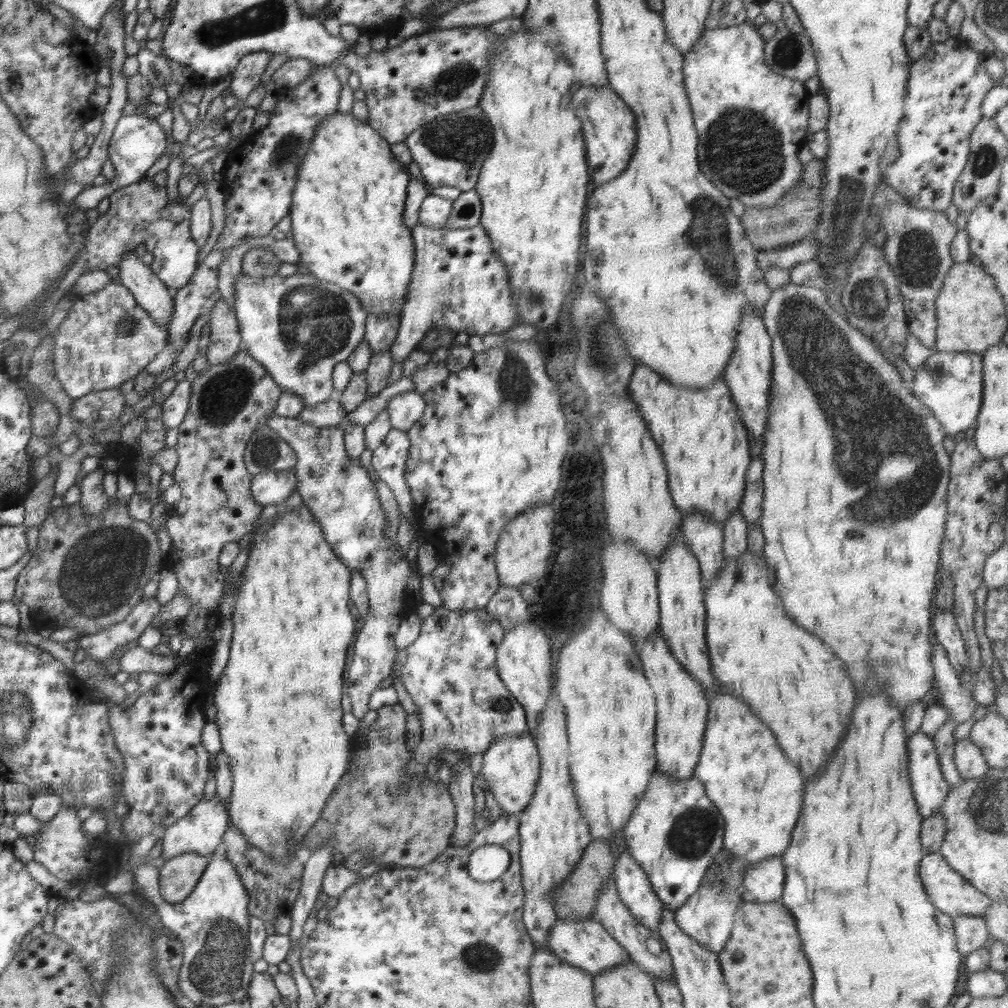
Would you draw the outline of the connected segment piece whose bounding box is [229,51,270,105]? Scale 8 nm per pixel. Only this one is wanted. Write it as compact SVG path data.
M262 51L249 53L239 61L233 70L232 82L229 88L231 94L238 98L238 105L243 104L246 97L262 82L260 78L266 71L266 65L270 55Z

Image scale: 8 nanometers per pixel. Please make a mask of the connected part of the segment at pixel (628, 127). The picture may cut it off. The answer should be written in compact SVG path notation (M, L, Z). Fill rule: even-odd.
M609 84L606 87L584 85L574 92L570 103L583 126L591 186L607 184L628 167L636 151L636 116Z

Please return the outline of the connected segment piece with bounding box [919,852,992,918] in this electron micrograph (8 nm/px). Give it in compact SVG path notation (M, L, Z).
M939 852L926 855L919 864L919 876L921 877L925 892L930 901L944 914L952 918L960 915L986 916L987 907L992 900L979 892L972 884L968 883L958 872L955 872Z

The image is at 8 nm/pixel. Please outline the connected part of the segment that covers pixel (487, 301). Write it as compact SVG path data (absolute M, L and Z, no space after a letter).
M418 222L411 230L414 240L414 269L408 283L406 300L402 305L399 332L390 348L394 362L404 361L424 334L432 328L450 330L472 335L500 334L518 325L518 307L512 301L512 289L508 278L508 269L500 255L492 249L492 239L482 225L450 231L446 228L428 228Z

